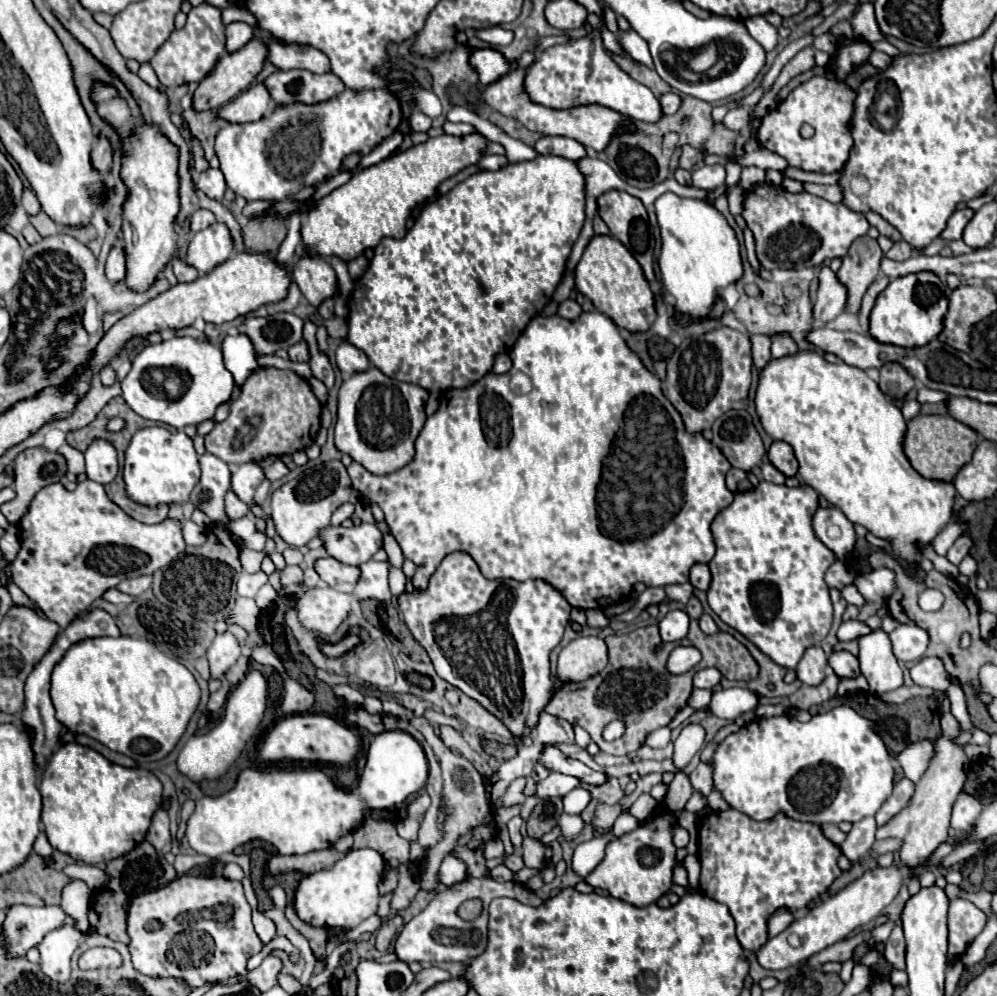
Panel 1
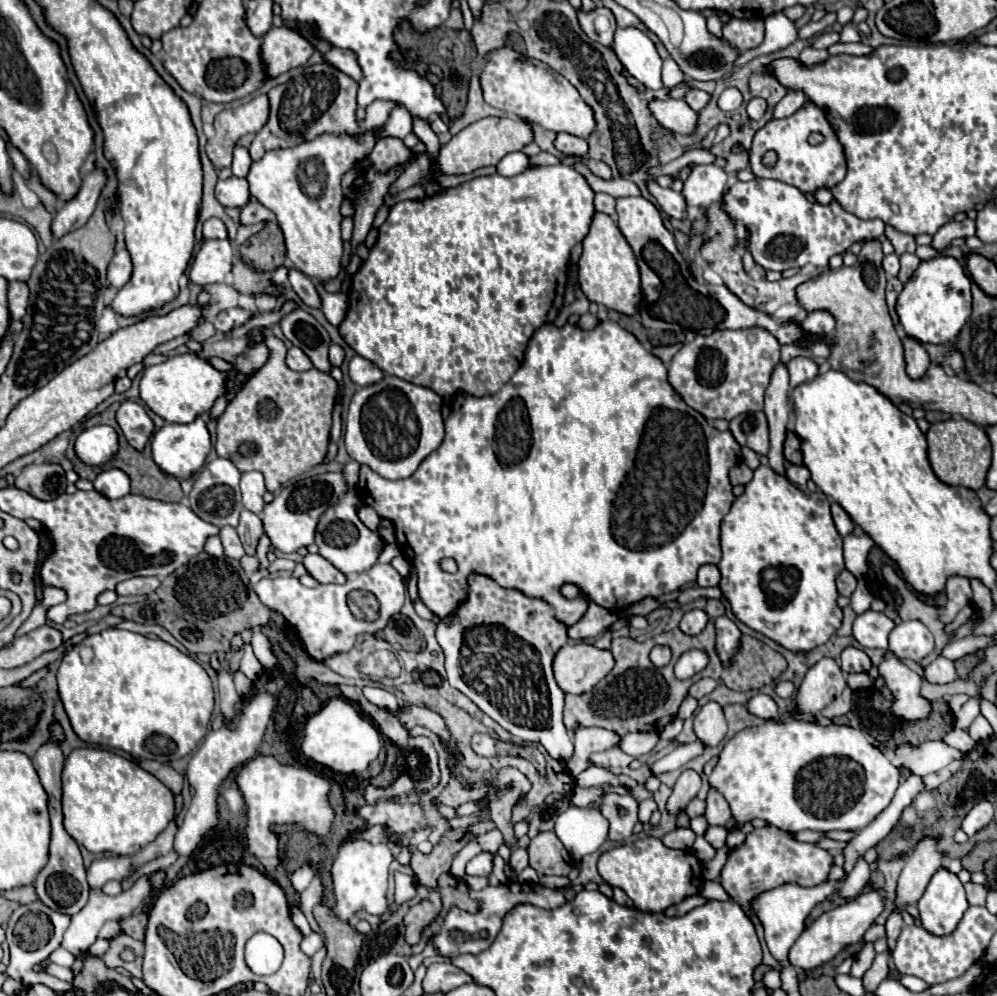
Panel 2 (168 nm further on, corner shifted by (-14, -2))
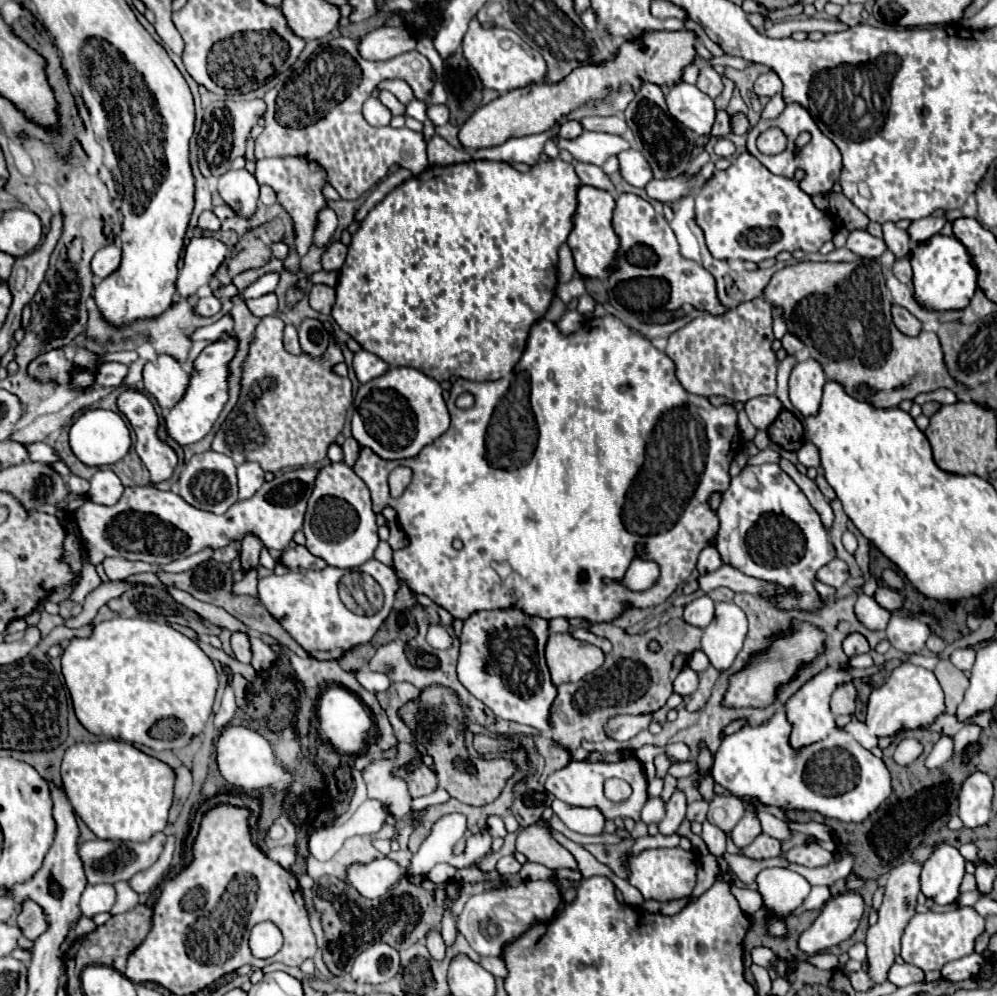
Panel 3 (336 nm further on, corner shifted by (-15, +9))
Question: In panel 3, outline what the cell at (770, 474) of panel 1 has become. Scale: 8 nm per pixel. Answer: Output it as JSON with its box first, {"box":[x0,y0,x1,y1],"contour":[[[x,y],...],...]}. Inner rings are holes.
{"box":[797,443,819,467],"contour":[[[803,443],[803,447],[797,451],[797,457],[805,467],[819,467],[819,449],[815,449],[811,443]]]}

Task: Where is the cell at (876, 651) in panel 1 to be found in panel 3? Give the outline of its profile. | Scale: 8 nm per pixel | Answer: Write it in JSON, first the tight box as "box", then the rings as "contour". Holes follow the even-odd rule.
{"box":[865,663,945,737],"contour":[[[901,663],[881,687],[871,691],[869,703],[867,703],[865,725],[875,737],[891,737],[901,731],[929,725],[943,713],[945,713],[943,689],[937,677],[933,675],[933,671],[911,665],[911,663]]]}

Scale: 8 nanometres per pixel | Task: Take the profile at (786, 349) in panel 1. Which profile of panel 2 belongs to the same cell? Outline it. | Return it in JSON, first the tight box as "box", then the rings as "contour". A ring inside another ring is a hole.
{"box":[788,356,818,388],"contour":[[[796,356],[788,362],[788,372],[790,372],[790,388],[812,380],[818,374],[818,364],[812,358],[806,356]]]}

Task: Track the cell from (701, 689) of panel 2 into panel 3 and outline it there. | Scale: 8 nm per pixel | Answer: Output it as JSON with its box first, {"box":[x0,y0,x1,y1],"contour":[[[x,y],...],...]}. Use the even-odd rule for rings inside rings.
{"box":[673,667,697,695],"contour":[[[683,667],[679,677],[675,677],[673,681],[673,691],[679,695],[691,695],[697,689],[697,673],[689,667]]]}

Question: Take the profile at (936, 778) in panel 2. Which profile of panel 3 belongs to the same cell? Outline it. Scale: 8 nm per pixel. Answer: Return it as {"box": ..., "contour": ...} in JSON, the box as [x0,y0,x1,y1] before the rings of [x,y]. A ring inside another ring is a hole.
{"box":[955,723,981,753],"contour":[[[967,723],[961,727],[961,731],[955,735],[955,753],[963,751],[967,745],[975,743],[981,733],[981,727],[977,723]]]}

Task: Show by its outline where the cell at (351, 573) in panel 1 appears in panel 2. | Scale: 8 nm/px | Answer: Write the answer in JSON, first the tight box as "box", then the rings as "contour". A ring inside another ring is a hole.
{"box":[304,554,346,584],"contour":[[[308,554],[304,558],[304,566],[308,570],[308,574],[312,574],[320,584],[344,584],[346,576],[342,572],[338,572],[338,568],[334,568],[334,564],[330,564],[326,558],[318,556],[318,554]]]}

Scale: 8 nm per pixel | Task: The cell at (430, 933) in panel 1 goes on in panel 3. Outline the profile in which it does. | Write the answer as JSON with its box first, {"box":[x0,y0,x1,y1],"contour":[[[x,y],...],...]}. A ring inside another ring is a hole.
{"box":[457,881,561,957],"contour":[[[523,881],[517,887],[501,885],[495,891],[487,891],[471,897],[463,913],[457,917],[457,929],[465,935],[469,945],[481,957],[501,955],[505,945],[513,943],[535,923],[547,923],[555,915],[559,901],[561,901],[561,895],[555,883],[549,883],[549,881]]]}

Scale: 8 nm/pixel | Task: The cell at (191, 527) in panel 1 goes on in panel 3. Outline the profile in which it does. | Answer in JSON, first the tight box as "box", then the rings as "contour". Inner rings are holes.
{"box":[157,548,213,573],"contour":[[[207,548],[200,553],[188,557],[181,557],[181,559],[172,561],[169,564],[158,565],[157,571],[179,573],[195,569],[201,563],[209,561],[213,555],[213,551],[213,549]]]}

